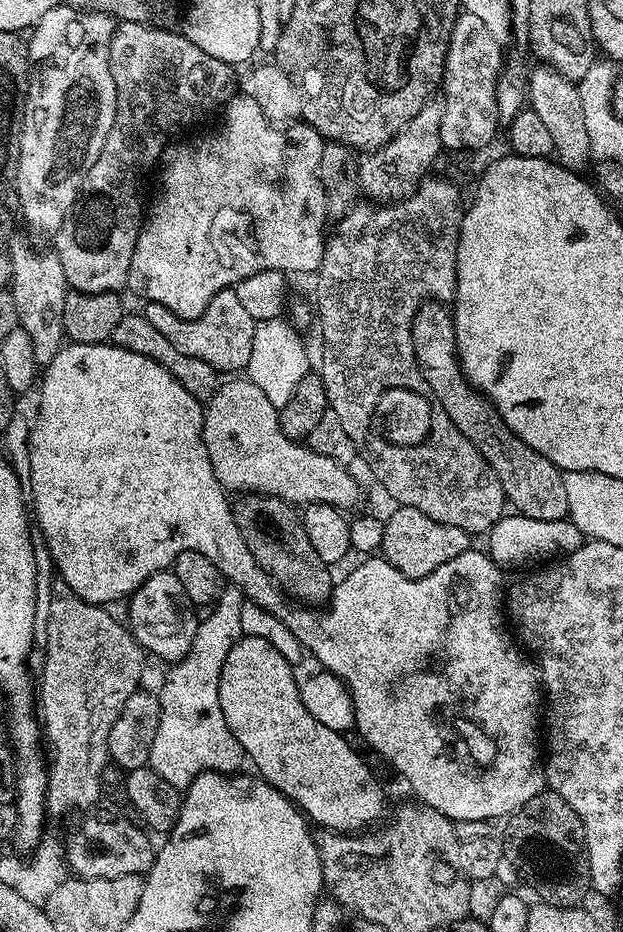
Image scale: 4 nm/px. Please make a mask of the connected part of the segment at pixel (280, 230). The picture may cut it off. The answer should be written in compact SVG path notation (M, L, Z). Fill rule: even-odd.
M243 94L233 95L232 99L224 105L222 115L224 115L224 121L221 122L220 129L217 130L216 136L208 136L205 140L196 140L193 144L176 144L177 142L172 142L169 143L167 149L161 154L158 161L158 173L160 172L160 193L157 194L156 201L154 201L153 204L151 201L150 207L147 209L146 219L143 221L140 236L136 239L136 249L132 255L132 265L128 271L127 287L129 289L133 288L133 290L141 296L141 301L149 304L157 304L158 306L166 306L166 310L170 310L176 316L181 316L183 320L193 320L194 318L198 318L204 313L206 306L210 306L212 299L222 290L226 290L227 288L235 289L236 285L250 275L258 274L259 271L280 271L285 274L291 274L291 272L309 272L309 274L312 274L319 269L322 258L324 257L324 246L326 243L326 228L324 232L324 224L326 225L326 217L328 214L328 211L326 210L326 198L324 197L324 191L322 190L322 182L320 181L322 150L326 143L324 137L318 134L318 130L314 130L309 124L303 122L296 122L285 128L271 124L270 121L268 121L262 114L262 110L258 110L258 102L254 102L254 98L250 98Z

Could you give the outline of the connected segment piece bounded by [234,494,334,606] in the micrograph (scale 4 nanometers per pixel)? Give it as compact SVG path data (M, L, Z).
M248 494L235 501L236 525L242 530L246 550L254 554L254 562L266 570L270 579L276 581L293 601L304 606L320 606L331 596L334 587L333 569L310 546L306 530L300 521L301 513L293 505L277 496Z

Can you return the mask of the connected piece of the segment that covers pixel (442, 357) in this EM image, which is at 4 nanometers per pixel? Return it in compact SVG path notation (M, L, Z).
M425 302L420 305L412 319L412 341L414 358L422 370L422 378L426 378L430 390L434 390L434 398L442 402L442 410L450 414L450 422L454 422L454 426L458 426L458 430L462 430L462 434L474 442L478 454L482 454L490 470L498 474L505 501L511 507L513 504L516 507L513 509L526 518L565 519L568 503L564 473L554 466L554 462L550 462L550 458L542 458L538 450L530 450L527 440L506 426L502 414L492 405L491 400L483 396L464 375L456 349L456 327L449 309L443 303Z

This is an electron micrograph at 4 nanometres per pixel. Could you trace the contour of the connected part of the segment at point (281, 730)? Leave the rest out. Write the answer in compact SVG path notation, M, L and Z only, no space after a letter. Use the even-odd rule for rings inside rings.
M241 635L233 644L226 662L222 662L222 674L218 686L218 698L222 714L238 742L244 748L245 757L257 768L263 779L283 796L288 797L313 825L321 824L321 829L337 834L360 834L371 829L376 819L384 812L384 792L376 781L368 764L348 745L348 736L330 730L314 719L302 706L298 676L295 676L294 665L266 638Z

